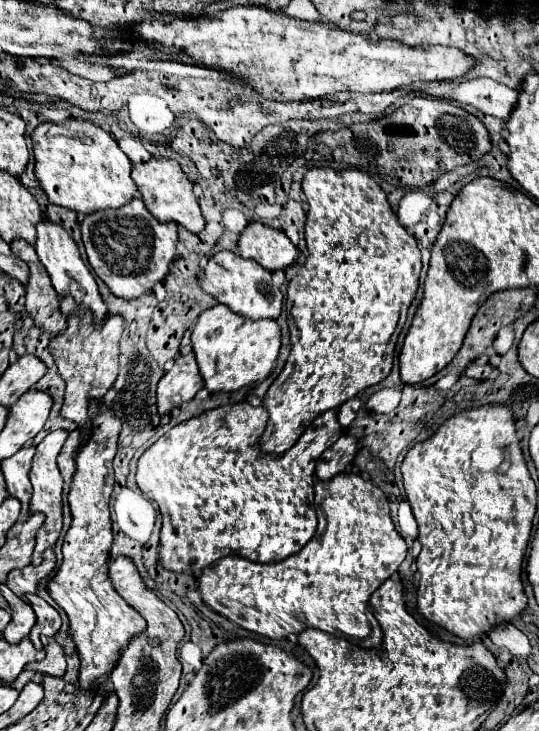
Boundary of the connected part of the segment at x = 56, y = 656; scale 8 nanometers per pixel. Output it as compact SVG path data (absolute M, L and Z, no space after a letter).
M46 638L44 650L46 650L46 658L42 662L34 662L30 668L42 674L50 674L50 676L64 676L66 658L60 644L54 638Z

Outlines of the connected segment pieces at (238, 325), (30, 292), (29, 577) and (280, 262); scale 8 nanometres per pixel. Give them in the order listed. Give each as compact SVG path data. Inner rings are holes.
M218 304L200 314L192 330L192 344L204 388L210 392L234 392L264 380L272 372L280 350L280 326L276 320L244 318L228 306Z
M24 240L10 242L12 252L28 264L30 280L26 282L26 310L32 314L36 326L58 334L66 326L66 316L60 312L60 298L48 278L44 266L36 258L34 248Z
M48 548L44 552L44 562L40 566L26 566L20 570L12 570L8 574L6 586L18 596L18 598L26 598L26 594L34 594L36 586L42 578L46 578L56 566L56 556L54 550Z
M250 222L238 240L238 254L256 260L272 272L288 268L298 258L298 248L282 230L264 226L262 222Z

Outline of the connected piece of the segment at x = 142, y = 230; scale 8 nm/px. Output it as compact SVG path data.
M132 200L120 208L106 208L106 210L88 214L82 222L82 240L84 240L84 248L86 248L92 270L106 282L110 292L118 298L132 300L150 292L156 282L164 280L164 276L168 274L168 264L174 260L178 232L174 222L158 222L148 212L142 200Z

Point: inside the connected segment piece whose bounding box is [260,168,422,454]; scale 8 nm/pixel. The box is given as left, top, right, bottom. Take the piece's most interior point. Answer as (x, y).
(345, 300)

